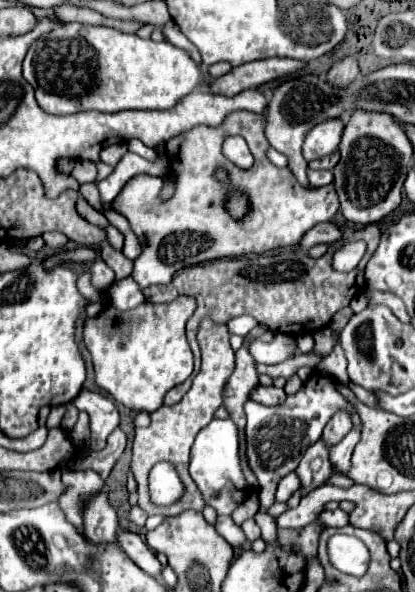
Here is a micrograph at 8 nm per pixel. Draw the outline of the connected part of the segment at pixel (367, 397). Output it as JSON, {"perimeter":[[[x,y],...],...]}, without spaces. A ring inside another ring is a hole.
{"perimeter":[[[351,380],[349,382],[348,387],[354,392],[354,394],[359,399],[359,401],[361,401],[365,405],[367,405],[371,408],[378,408],[379,407],[378,399],[374,393],[369,392],[360,386],[357,386],[353,382],[351,382]]]}

